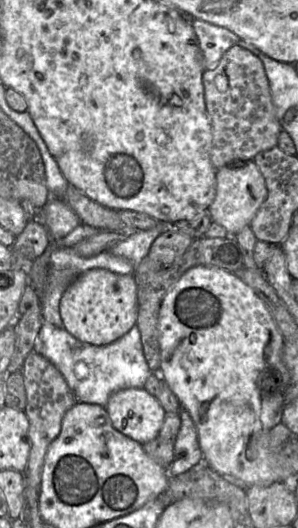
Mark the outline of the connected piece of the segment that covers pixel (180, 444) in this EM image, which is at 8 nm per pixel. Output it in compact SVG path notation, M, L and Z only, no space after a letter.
M179 410L181 425L174 440L174 458L168 469L170 476L177 476L200 463L203 453L199 446L196 427L189 413Z

